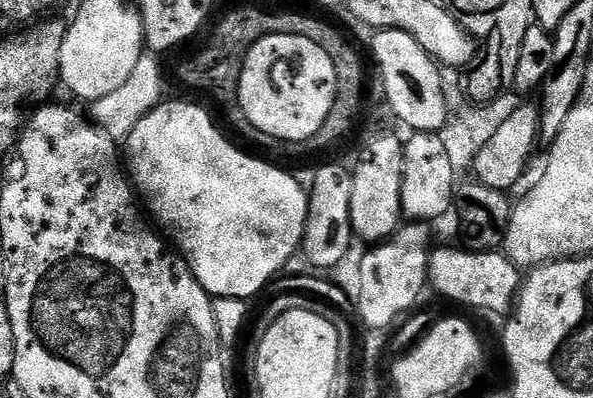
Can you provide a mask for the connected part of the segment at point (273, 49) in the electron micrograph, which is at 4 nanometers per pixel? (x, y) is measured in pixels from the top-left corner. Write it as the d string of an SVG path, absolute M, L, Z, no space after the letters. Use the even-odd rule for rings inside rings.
M271 32L251 46L245 55L245 64L241 68L241 77L236 82L236 103L241 104L241 112L246 116L248 127L263 130L271 134L278 142L300 143L310 140L327 122L337 98L337 75L335 62L315 42L290 32Z

